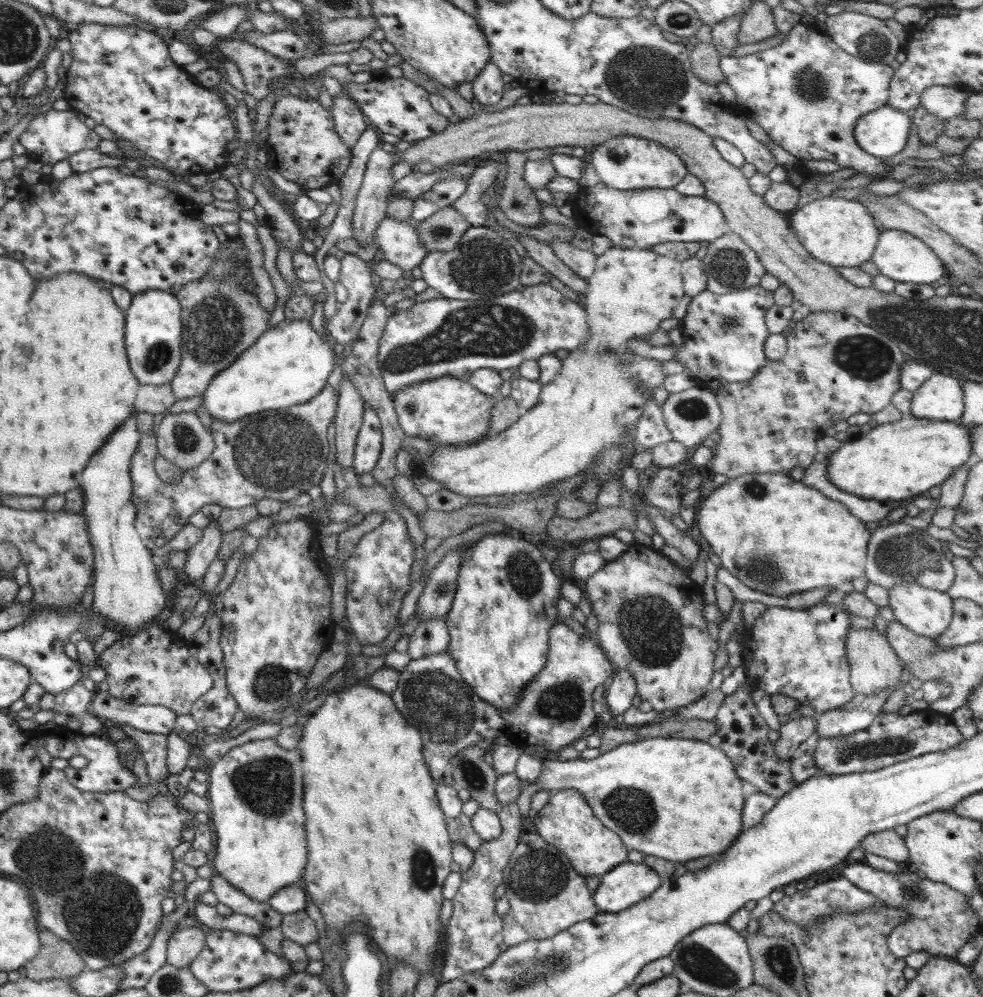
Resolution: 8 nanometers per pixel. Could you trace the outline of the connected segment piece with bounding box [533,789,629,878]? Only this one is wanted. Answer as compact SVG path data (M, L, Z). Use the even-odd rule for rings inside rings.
M562 789L550 795L548 803L537 812L533 822L537 833L568 855L574 870L584 877L596 875L602 878L608 870L627 861L629 850L620 836L596 818L582 793L576 789Z

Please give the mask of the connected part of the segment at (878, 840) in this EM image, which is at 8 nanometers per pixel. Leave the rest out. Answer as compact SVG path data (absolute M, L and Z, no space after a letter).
M894 829L869 834L861 842L861 849L870 854L892 859L903 865L909 860L909 850L902 836Z

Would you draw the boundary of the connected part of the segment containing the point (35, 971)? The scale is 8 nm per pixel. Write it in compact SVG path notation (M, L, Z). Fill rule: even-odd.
M48 930L39 932L39 942L40 953L24 966L28 979L34 981L74 979L86 970L85 963L74 948L52 932Z

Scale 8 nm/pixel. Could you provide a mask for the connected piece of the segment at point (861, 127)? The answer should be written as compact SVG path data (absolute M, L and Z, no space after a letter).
M885 105L856 122L854 140L876 158L890 158L904 150L910 133L911 117Z

